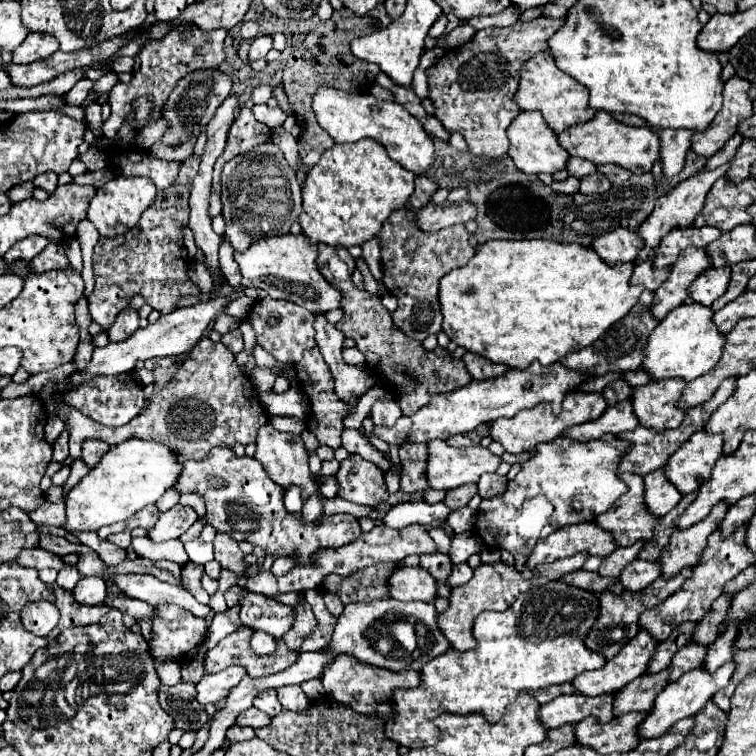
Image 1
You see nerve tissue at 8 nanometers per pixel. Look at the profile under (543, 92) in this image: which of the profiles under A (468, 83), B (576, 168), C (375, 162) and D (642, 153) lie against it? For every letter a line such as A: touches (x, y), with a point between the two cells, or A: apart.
A: touches (519, 79)
B: apart
C: apart
D: touches (578, 123)

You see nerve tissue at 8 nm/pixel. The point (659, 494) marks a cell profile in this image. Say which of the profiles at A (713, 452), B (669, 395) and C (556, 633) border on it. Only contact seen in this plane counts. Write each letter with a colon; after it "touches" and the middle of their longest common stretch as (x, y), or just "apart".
A: touches (671, 482)
B: apart
C: apart

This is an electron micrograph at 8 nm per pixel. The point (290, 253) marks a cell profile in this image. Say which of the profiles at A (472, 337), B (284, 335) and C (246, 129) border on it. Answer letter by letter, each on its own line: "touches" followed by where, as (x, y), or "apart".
A: apart
B: touches (293, 303)
C: apart

